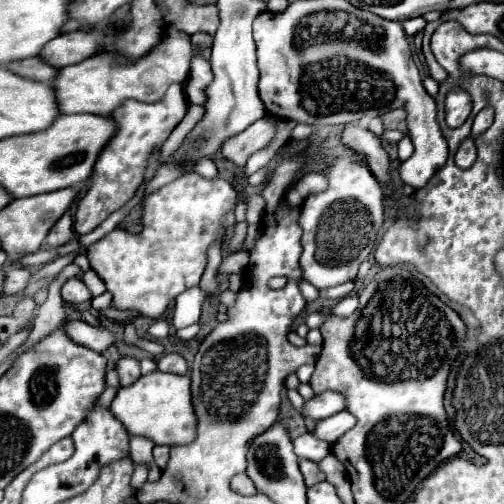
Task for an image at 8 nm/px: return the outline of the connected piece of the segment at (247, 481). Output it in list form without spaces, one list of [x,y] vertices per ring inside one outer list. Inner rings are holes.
[[[240,473],[240,475],[232,477],[232,489],[240,495],[254,495],[256,493],[256,487],[246,473]]]

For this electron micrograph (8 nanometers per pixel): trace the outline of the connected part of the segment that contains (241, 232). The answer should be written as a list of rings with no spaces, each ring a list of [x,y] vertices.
[[[243,222],[236,223],[234,226],[233,237],[229,242],[229,250],[231,252],[238,252],[243,249],[243,245],[247,236],[247,225]]]

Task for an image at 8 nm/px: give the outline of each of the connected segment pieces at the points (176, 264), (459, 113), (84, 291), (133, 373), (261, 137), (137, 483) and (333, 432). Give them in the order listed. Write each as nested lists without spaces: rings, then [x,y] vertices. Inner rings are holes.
[[[186,173],[176,181],[164,185],[162,189],[154,191],[144,201],[142,233],[134,235],[116,227],[102,241],[88,247],[88,259],[92,269],[100,275],[100,279],[106,283],[106,289],[114,295],[112,307],[118,311],[138,311],[138,315],[142,317],[160,317],[170,301],[200,283],[200,277],[206,269],[206,247],[216,239],[220,223],[234,225],[234,207],[236,191],[228,181],[220,177],[208,181],[198,173]]]
[[[452,87],[446,95],[446,123],[448,127],[460,127],[472,111],[470,95],[462,87]]]
[[[74,277],[74,279],[68,279],[64,283],[64,287],[62,287],[62,299],[66,303],[84,303],[84,301],[90,301],[90,291],[82,283],[82,279]]]
[[[120,357],[116,361],[116,371],[118,371],[122,387],[128,387],[140,379],[140,363],[132,357]]]
[[[260,119],[254,125],[250,125],[244,133],[240,133],[240,137],[232,137],[232,141],[228,141],[228,145],[222,149],[222,155],[232,161],[238,169],[246,167],[246,161],[252,153],[268,147],[274,139],[276,127],[270,119]]]
[[[136,465],[131,479],[131,487],[138,491],[146,482],[148,477],[148,468],[145,465]]]
[[[340,411],[328,419],[318,421],[314,435],[318,439],[324,439],[328,443],[334,443],[340,435],[344,435],[348,429],[352,429],[356,425],[356,417],[350,411]]]

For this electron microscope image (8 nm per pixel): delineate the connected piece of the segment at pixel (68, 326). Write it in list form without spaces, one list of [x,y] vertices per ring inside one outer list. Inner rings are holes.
[[[64,321],[60,329],[78,345],[88,347],[96,353],[106,351],[110,345],[114,345],[114,335],[108,329],[102,327],[92,327],[86,321]]]

